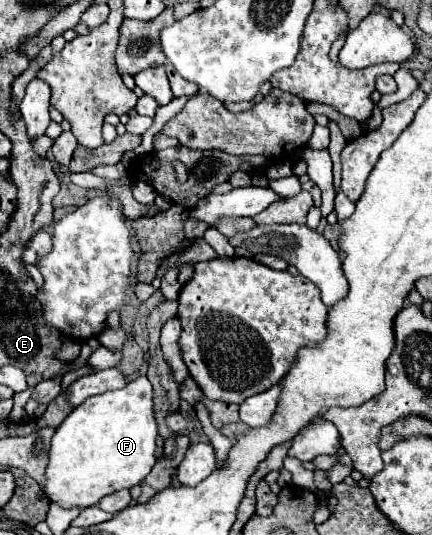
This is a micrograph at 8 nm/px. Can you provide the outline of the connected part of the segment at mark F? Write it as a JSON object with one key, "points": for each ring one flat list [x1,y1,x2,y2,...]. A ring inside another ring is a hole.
{"points":[[138,377,124,389,86,399,62,421,52,437,40,497,64,509,84,509,114,491,140,485,156,463,156,437,152,385,146,377]]}

